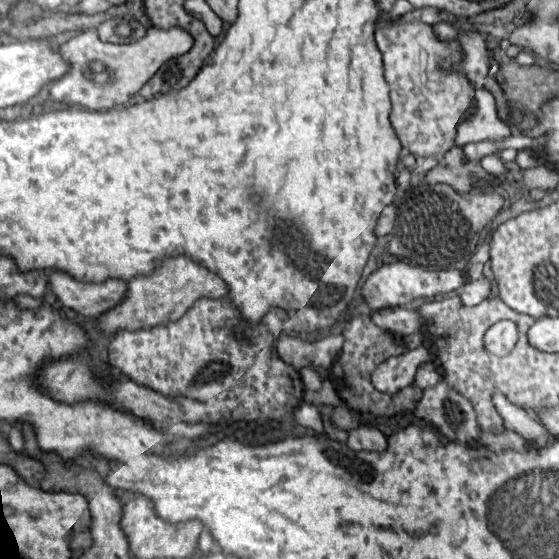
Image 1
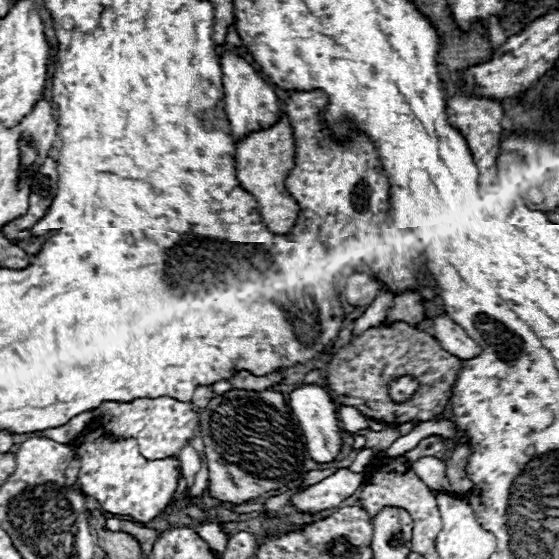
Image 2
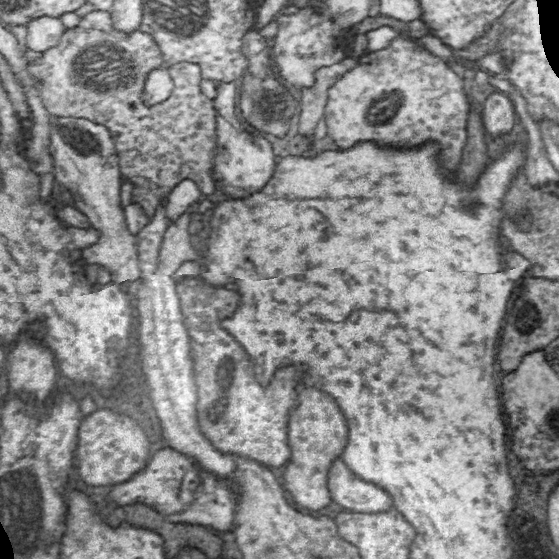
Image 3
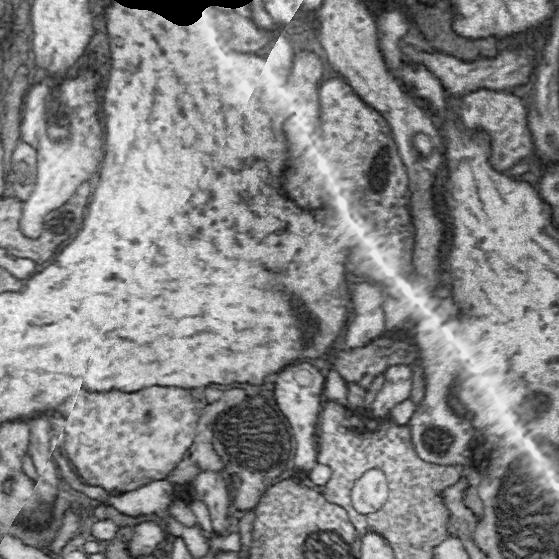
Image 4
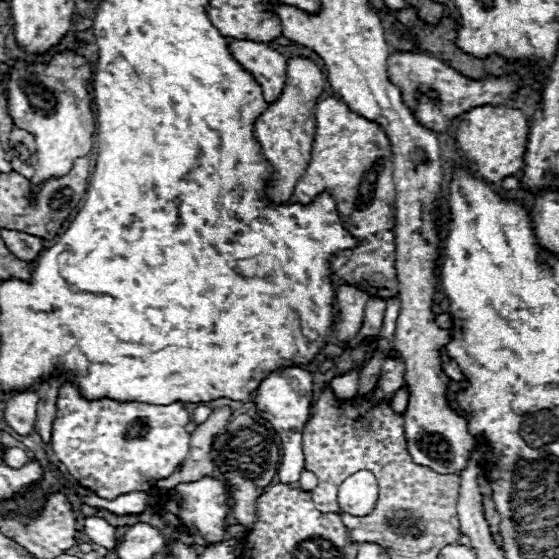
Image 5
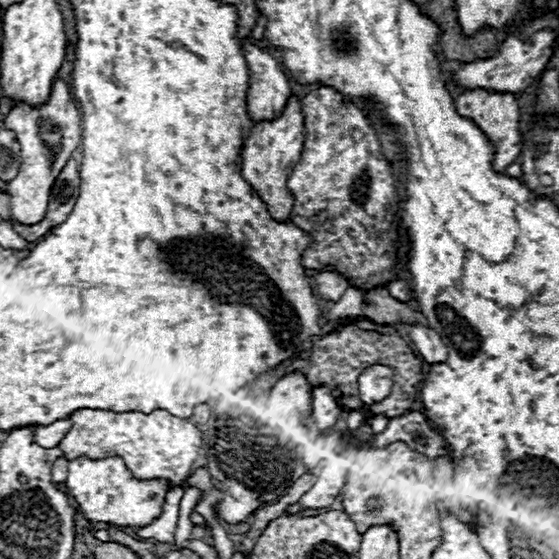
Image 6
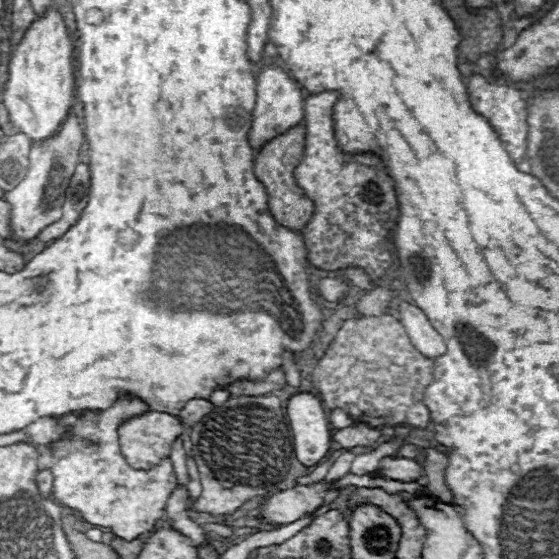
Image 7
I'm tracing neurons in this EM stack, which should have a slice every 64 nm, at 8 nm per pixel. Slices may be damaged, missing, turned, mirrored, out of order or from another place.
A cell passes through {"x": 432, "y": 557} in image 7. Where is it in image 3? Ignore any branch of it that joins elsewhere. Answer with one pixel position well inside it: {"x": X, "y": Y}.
{"x": 44, "y": 32}

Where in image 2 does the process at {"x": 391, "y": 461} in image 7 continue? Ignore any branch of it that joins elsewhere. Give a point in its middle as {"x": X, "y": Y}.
{"x": 432, "y": 471}

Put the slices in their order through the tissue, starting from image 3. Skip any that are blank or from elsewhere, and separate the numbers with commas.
3, 5, 4, 1, 6, 2, 7

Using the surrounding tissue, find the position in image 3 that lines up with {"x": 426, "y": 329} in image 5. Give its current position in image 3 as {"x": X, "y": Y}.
{"x": 112, "y": 257}

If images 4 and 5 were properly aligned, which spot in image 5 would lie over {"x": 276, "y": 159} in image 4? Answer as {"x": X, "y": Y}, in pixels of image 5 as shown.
{"x": 250, "y": 158}

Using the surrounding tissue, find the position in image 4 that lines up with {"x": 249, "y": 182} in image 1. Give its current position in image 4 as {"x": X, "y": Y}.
{"x": 207, "y": 254}

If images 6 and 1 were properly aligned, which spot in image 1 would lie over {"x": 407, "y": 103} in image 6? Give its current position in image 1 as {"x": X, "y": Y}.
{"x": 138, "y": 432}

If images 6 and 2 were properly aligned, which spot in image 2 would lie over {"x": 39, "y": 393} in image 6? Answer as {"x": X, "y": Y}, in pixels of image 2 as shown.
{"x": 61, "y": 391}

